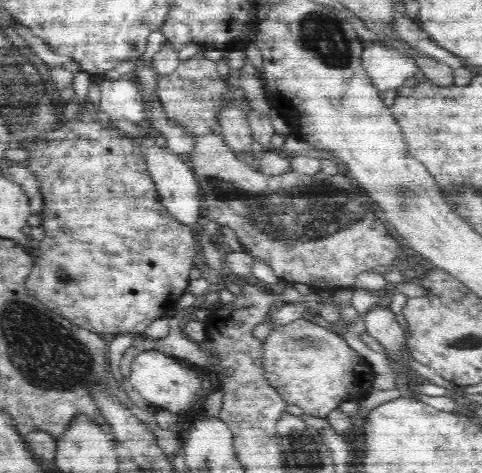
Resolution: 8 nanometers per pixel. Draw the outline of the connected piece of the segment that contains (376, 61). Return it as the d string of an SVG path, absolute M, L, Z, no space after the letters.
M380 42L367 44L362 54L362 66L372 78L372 84L379 91L400 88L408 78L412 78L419 68L416 61L396 50L388 50Z

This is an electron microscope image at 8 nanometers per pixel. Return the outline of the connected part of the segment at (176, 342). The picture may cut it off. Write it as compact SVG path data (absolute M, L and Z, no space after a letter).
M186 314L170 318L171 330L167 338L138 338L138 340L132 344L132 347L124 352L122 362L119 364L122 376L126 379L130 378L130 364L132 364L133 359L135 359L138 354L146 350L156 350L176 359L180 359L184 361L184 363L188 363L188 365L199 368L206 373L215 373L208 354L205 354L204 350L200 349L199 344L191 340L183 332L184 325L188 318L189 316Z

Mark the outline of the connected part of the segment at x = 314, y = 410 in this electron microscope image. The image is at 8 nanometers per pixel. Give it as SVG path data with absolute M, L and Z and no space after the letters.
M296 320L270 332L263 344L263 357L264 375L268 378L268 383L278 391L284 402L302 408L303 412L310 416L325 418L342 402L359 401L373 390L375 380L373 368L362 364L364 360L346 344L344 338L306 320Z

